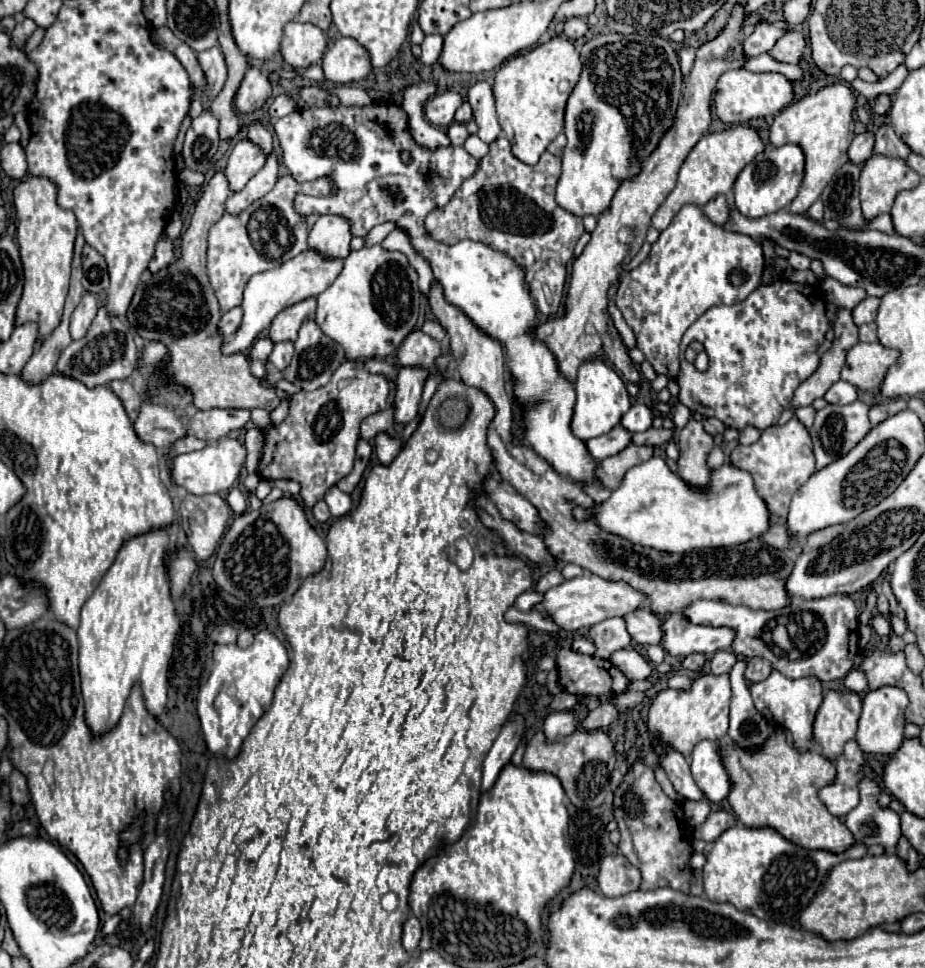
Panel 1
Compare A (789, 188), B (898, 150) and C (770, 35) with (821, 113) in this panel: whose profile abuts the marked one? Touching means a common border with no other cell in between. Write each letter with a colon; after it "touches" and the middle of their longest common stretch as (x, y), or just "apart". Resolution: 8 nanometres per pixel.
A: touches (804, 165)
B: apart
C: apart

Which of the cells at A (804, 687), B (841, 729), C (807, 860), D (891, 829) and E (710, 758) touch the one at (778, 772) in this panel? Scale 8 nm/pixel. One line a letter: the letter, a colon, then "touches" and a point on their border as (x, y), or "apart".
A: touches (800, 751)
B: touches (824, 757)
C: touches (793, 842)
D: touches (850, 831)
E: touches (726, 770)

